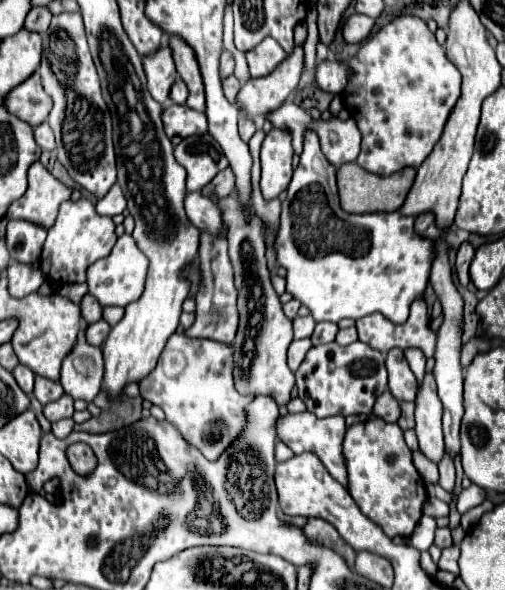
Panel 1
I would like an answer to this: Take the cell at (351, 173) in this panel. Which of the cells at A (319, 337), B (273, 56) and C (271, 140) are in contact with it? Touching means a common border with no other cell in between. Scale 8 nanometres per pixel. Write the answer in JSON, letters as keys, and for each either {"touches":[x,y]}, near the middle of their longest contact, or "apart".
{"A":"apart","B":"apart","C":"apart"}

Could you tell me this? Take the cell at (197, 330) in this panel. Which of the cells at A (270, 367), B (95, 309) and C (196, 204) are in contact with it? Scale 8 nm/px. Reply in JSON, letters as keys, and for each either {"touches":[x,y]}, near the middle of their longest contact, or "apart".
{"A":{"touches":[235,286]},"B":"apart","C":{"touches":[213,233]}}

